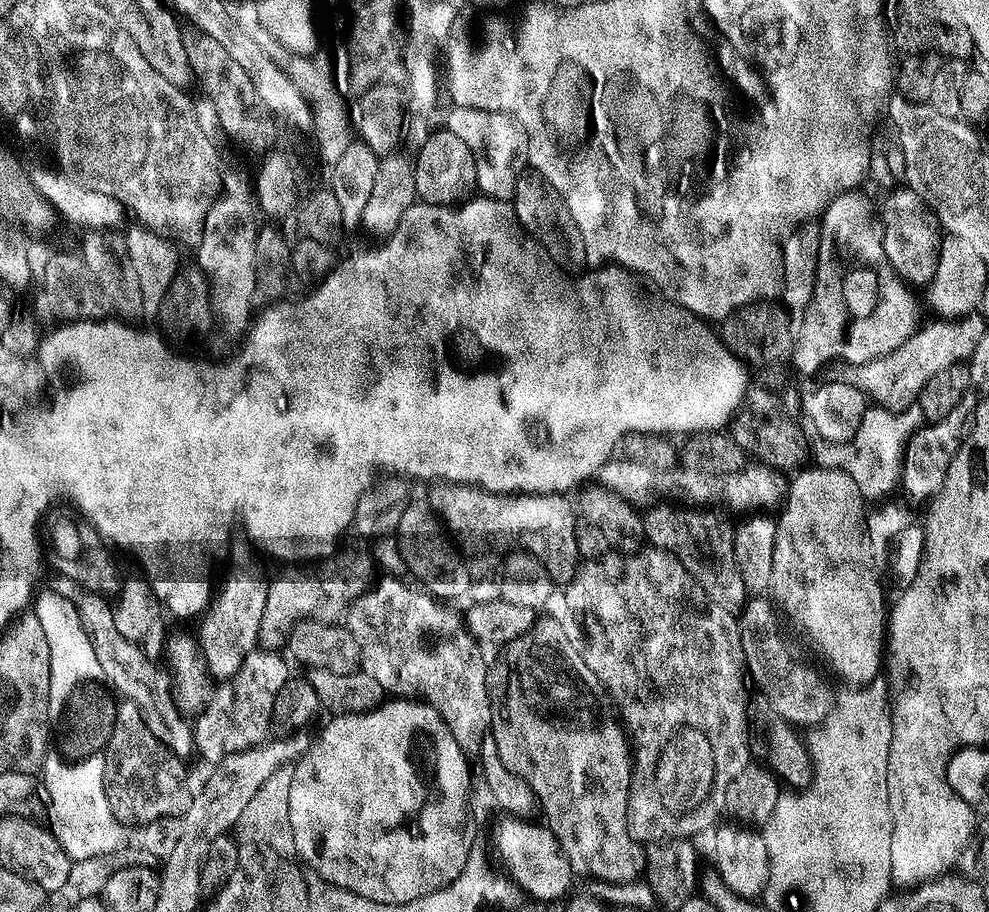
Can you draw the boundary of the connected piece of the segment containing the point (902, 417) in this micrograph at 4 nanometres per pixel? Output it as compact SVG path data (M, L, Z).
M877 406L867 409L854 439L855 445L862 447L862 458L856 459L853 466L850 466L852 481L855 482L865 501L879 501L879 496L887 497L887 492L898 488L904 470L904 448L907 447L909 438L924 423L924 415L919 406L906 408L901 412L887 412Z

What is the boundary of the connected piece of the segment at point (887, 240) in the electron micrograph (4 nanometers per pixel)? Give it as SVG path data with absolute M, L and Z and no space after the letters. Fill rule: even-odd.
M896 186L887 193L888 196L884 200L884 205L879 205L878 219L880 229L884 231L884 249L886 250L886 258L890 262L892 271L900 277L901 280L909 285L924 284L935 275L938 266L938 258L940 257L940 246L942 243L942 229L940 223L936 220L936 215L928 208L918 194L914 194L914 190L907 186Z

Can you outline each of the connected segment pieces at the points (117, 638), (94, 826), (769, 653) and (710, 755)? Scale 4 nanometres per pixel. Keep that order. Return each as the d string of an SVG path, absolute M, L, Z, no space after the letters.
M80 594L80 597L78 597L78 598L75 597L75 600L74 600L74 607L76 610L76 614L77 614L78 618L80 619L80 626L81 626L82 630L84 631L84 633L86 633L88 635L88 638L90 640L90 646L92 646L94 648L94 658L98 658L98 666L102 666L103 679L105 681L109 680L109 682L107 681L107 683L109 685L111 685L111 687L113 689L115 689L115 691L117 693L119 693L119 695L121 697L123 697L123 699L132 700L135 702L135 704L138 706L138 710L142 714L142 718L146 722L146 726L150 730L150 734L154 734L155 736L157 736L158 739L160 739L160 741L165 744L165 746L168 748L169 752L172 753L173 757L181 758L180 756L188 756L190 754L193 755L193 752L194 752L194 728L193 728L193 725L191 723L189 723L189 721L187 719L184 719L182 716L178 715L175 705L174 705L173 697L171 695L169 695L169 693L167 696L166 693L160 692L160 676L158 673L156 673L155 666L152 665L150 661L148 661L148 660L151 660L149 653L145 652L143 647L141 647L141 645L139 643L137 643L137 641L127 640L126 638L124 638L122 636L121 631L119 631L117 629L117 627L115 626L114 614L112 613L112 608L110 607L109 601L106 602L104 600L106 600L105 597L100 594Z
M97 754L77 762L49 763L42 772L42 788L48 791L50 830L72 861L98 858L98 854L125 851L129 829L110 810L104 789L104 758Z
M749 599L738 619L747 675L751 683L752 680L756 683L765 702L781 716L780 720L794 726L815 726L824 720L834 707L832 692L828 689L827 682L810 665L799 664L795 654L788 649L788 644L780 633L781 617L771 599Z
M696 728L676 729L667 745L661 748L656 763L656 789L658 798L662 798L662 806L666 806L666 810L670 810L675 816L693 812L708 800L713 786L714 750L710 750L706 734Z

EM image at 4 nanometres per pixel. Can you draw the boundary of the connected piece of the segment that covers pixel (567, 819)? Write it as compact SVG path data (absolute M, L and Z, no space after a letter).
M541 615L524 634L514 638L514 642L507 644L493 660L496 661L491 661L488 677L486 678L486 686L488 687L490 706L492 707L490 735L494 738L494 746L498 746L498 755L502 757L504 765L513 774L518 774L518 778L522 778L522 782L526 782L526 786L530 786L530 790L534 790L539 811L542 816L544 812L545 818L548 819L545 820L546 826L558 838L558 842L570 862L573 873L577 877L593 876L594 879L605 880L608 884L624 884L627 880L634 879L636 875L641 875L644 872L645 849L637 840L632 839L632 835L628 833L627 824L628 790L632 780L630 748L626 743L626 736L622 731L621 725L614 716L612 718L611 714L608 713L609 705L607 703L605 703L606 705L600 704L602 685L596 679L595 674L588 671L583 660L581 660L580 653L574 647L572 641L569 640L563 623L557 617L555 620L552 616Z

